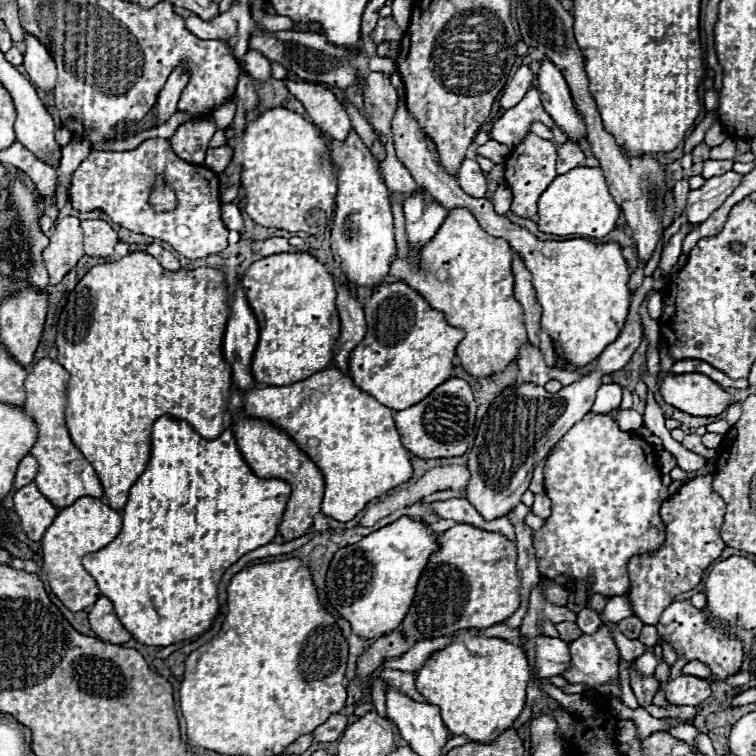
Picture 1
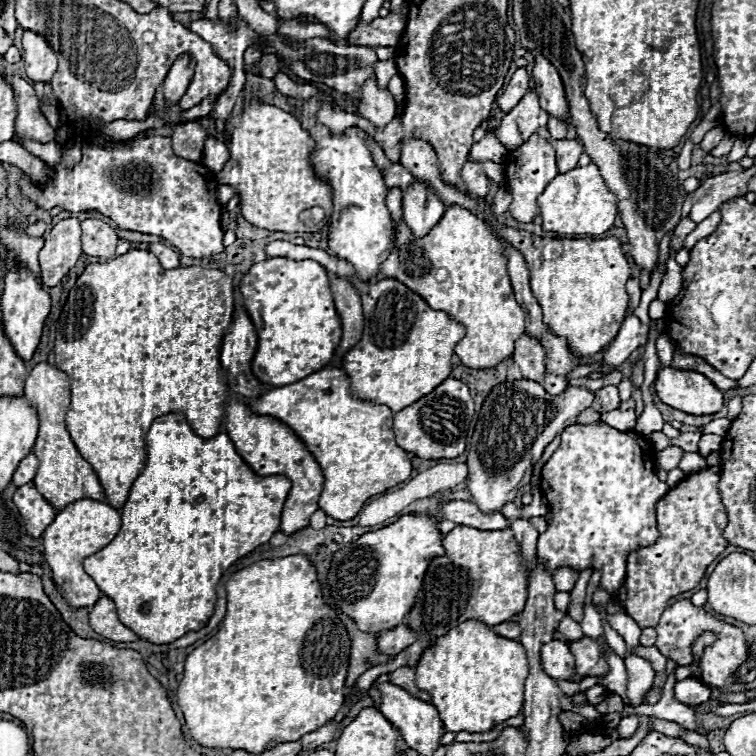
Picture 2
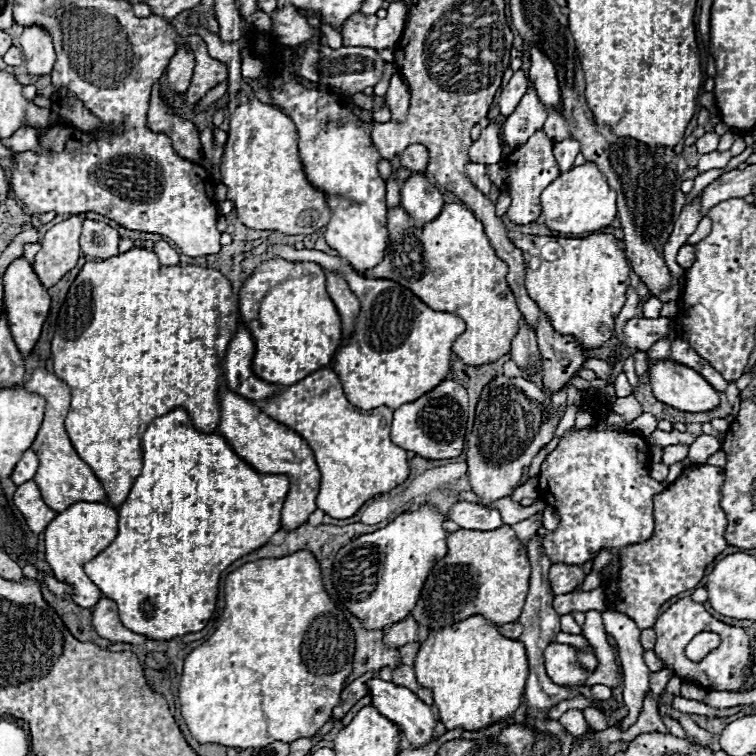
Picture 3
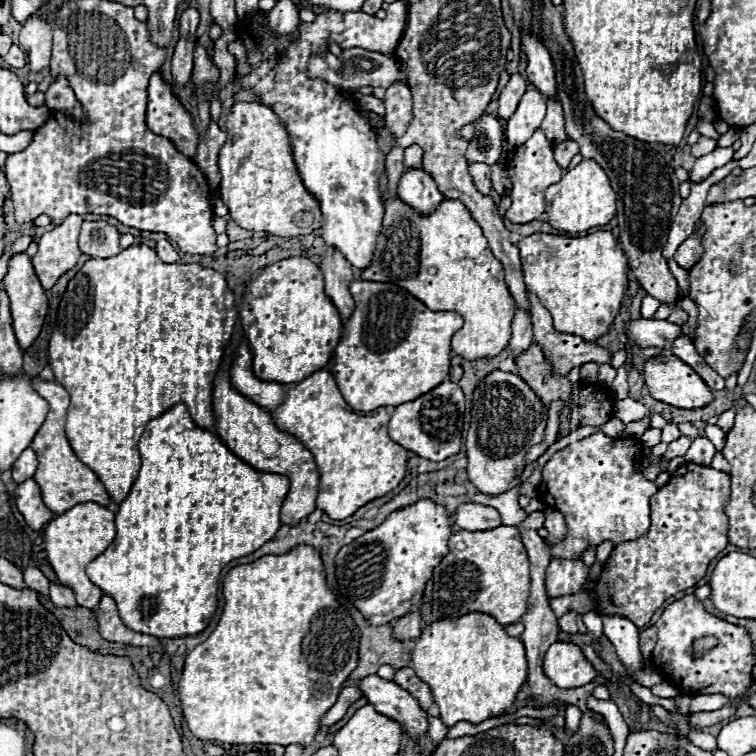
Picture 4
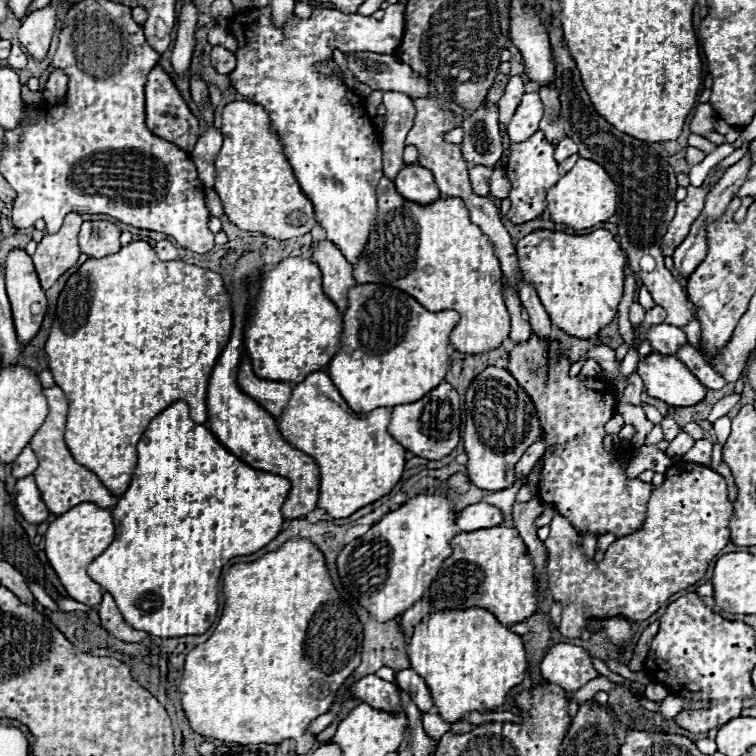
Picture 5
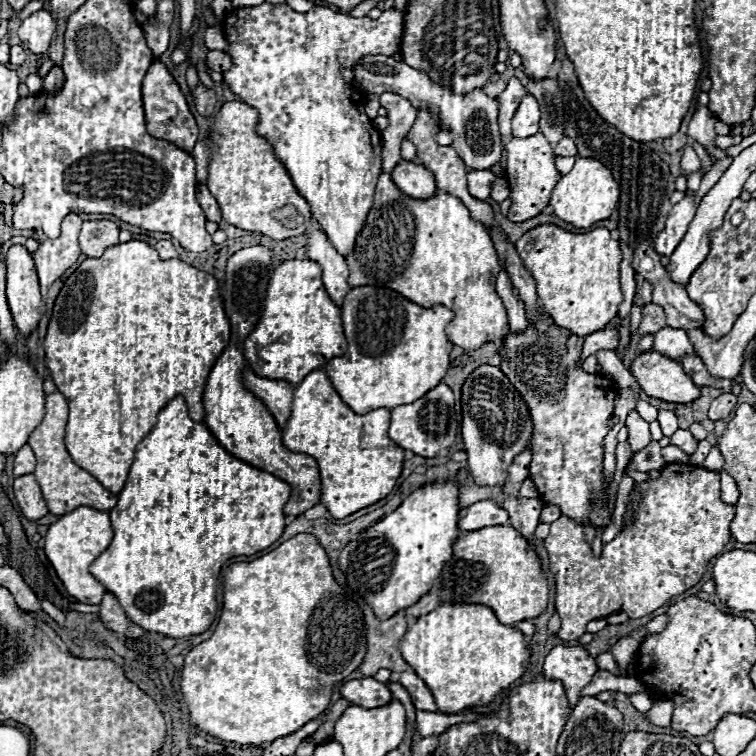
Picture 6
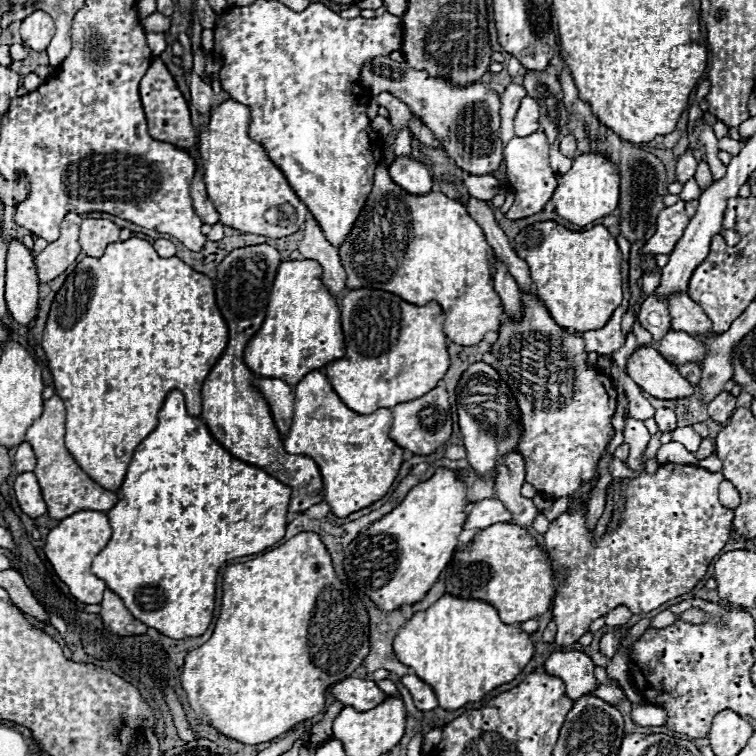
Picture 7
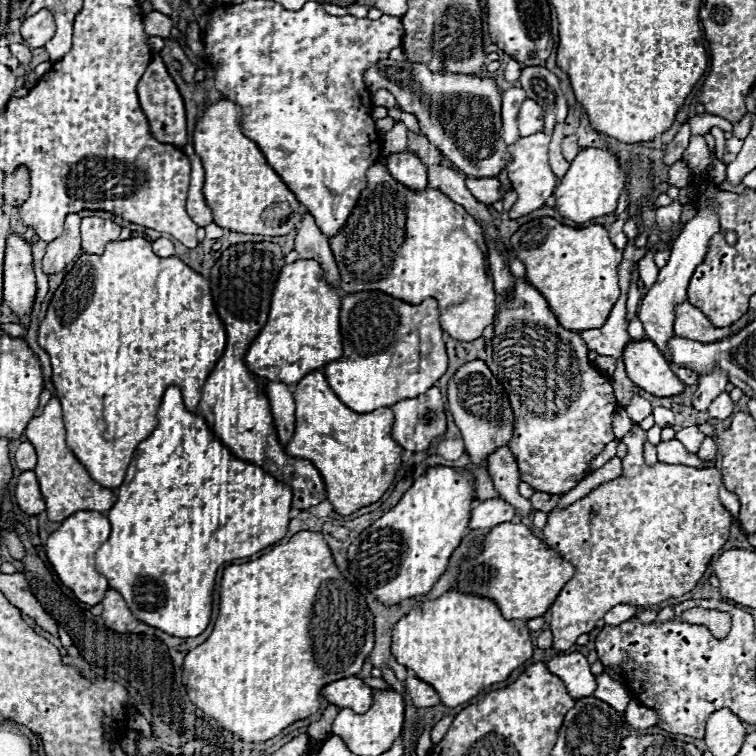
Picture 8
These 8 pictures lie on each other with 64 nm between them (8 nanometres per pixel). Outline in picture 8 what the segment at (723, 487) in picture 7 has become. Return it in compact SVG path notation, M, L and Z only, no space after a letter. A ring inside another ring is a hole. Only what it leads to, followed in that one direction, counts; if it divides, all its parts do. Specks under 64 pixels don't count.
M724 486L720 488L720 502L736 516L736 512L738 512L738 498L734 496L734 492L730 492L730 490L726 490Z

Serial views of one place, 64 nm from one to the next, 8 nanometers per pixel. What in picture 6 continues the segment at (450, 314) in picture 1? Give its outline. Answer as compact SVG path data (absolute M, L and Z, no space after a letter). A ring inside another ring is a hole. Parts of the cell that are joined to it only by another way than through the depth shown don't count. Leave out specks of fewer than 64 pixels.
M382 172L376 184L374 206L366 218L362 234L358 236L356 248L352 256L346 256L346 262L350 268L348 282L352 286L382 286L400 292L424 308L446 306L452 310L456 316L448 324L446 334L454 346L478 350L482 344L490 342L490 338L502 340L508 334L508 316L500 296L496 294L496 276L500 272L496 248L486 228L480 222L474 222L462 200L454 196L436 194L428 200L416 202L396 188L390 174Z

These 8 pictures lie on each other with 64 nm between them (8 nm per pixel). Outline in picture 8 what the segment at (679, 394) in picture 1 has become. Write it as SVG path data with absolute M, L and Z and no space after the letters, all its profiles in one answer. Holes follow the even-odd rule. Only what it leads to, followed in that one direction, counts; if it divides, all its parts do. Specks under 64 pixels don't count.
M650 340L628 344L622 358L628 378L638 388L660 398L676 396L686 390L686 384L672 372L670 362Z

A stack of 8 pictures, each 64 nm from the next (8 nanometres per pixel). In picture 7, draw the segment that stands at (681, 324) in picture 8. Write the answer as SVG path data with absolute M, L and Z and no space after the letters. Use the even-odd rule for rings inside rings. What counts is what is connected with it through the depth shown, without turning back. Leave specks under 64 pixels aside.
M674 292L664 296L664 302L668 304L668 312L672 318L672 330L688 332L688 334L700 334L700 336L716 336L710 332L712 322L706 318L702 308L692 302L686 294Z

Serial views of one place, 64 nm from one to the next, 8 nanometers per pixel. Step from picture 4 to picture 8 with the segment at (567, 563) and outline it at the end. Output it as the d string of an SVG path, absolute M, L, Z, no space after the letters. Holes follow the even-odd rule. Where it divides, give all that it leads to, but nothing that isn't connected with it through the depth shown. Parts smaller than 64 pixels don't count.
M632 424L632 430L622 438L622 442L628 446L628 454L622 460L624 476L600 484L582 500L570 504L564 510L552 510L548 514L548 524L542 530L544 542L556 550L562 560L576 568L574 576L566 582L550 608L556 650L570 648L580 634L588 634L596 622L618 604L632 604L640 610L646 610L668 598L690 592L704 576L710 558L720 552L730 534L732 514L718 500L722 474L716 468L692 468L662 462L646 466L646 430L642 430L640 424ZM592 508L598 512L596 516L590 514Z

